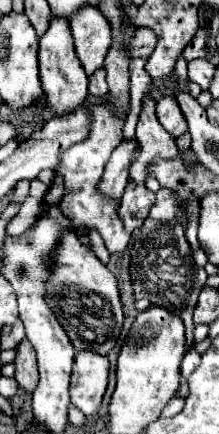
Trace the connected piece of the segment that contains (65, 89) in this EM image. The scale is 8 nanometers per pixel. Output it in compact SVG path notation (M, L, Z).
M55 16L49 24L49 30L39 40L39 78L45 94L45 104L57 116L73 112L87 98L87 74L81 68L77 54L73 52L73 38L69 32L69 24L65 24L65 20L57 20Z

